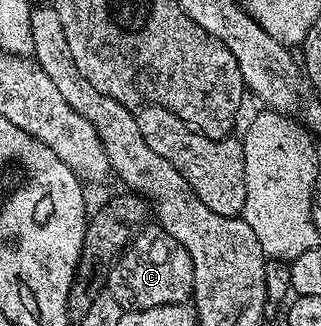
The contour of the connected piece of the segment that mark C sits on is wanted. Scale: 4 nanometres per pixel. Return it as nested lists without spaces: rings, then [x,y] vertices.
[[[146,226],[141,229],[142,232],[133,237],[126,246],[126,251],[114,261],[110,276],[106,280],[106,288],[109,295],[116,298],[116,302],[123,310],[148,310],[156,306],[164,306],[165,304],[185,304],[191,299],[194,290],[194,271],[192,270],[192,258],[188,254],[188,250],[184,250],[184,246],[180,246],[180,242],[176,242],[176,238],[172,238],[172,234],[168,234],[161,226]]]

